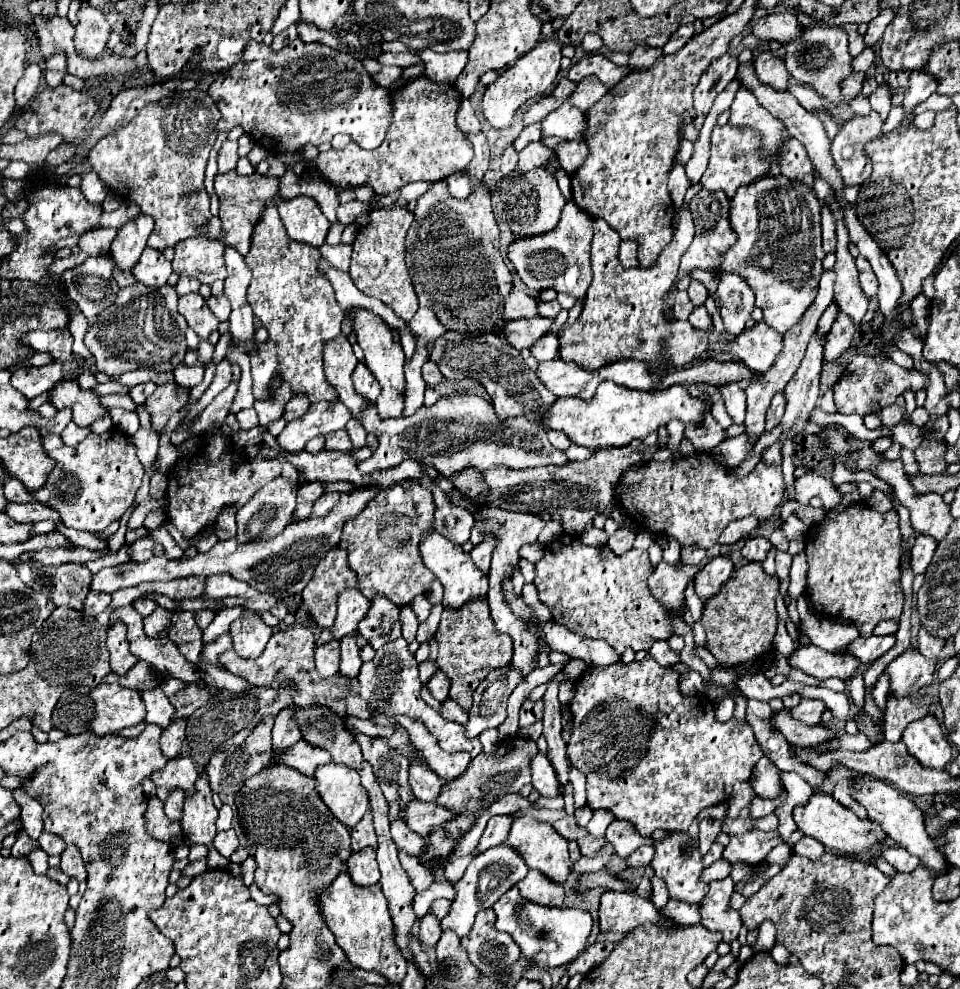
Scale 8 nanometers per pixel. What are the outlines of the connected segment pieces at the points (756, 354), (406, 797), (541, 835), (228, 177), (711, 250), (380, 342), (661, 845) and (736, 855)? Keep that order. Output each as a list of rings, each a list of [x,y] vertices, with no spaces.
[[[758,322],[752,330],[746,328],[742,334],[738,334],[732,340],[716,340],[708,344],[706,352],[698,356],[698,360],[692,360],[690,364],[684,364],[680,370],[704,364],[706,360],[714,360],[720,354],[732,354],[738,360],[742,360],[750,370],[766,372],[772,364],[778,352],[782,350],[782,336],[774,332],[766,322]]]
[[[352,730],[352,732],[356,736],[356,742],[362,748],[364,760],[368,760],[372,764],[376,780],[378,780],[386,800],[388,802],[394,802],[396,798],[402,800],[402,812],[398,816],[402,816],[402,820],[406,820],[406,806],[414,800],[414,794],[408,784],[410,762],[402,754],[390,750],[384,740],[376,740],[372,744],[368,736],[364,736],[356,730]]]
[[[516,818],[510,828],[506,844],[518,850],[518,854],[524,858],[530,870],[542,872],[548,880],[554,880],[560,886],[566,884],[566,878],[572,870],[572,860],[568,856],[568,840],[562,838],[554,828],[550,828],[550,824],[542,824],[532,818]]]
[[[230,170],[228,174],[218,174],[214,178],[214,190],[220,198],[222,240],[234,246],[242,256],[246,256],[250,252],[254,228],[262,218],[262,210],[266,210],[268,200],[276,200],[276,196],[280,194],[280,178],[272,178],[268,174],[258,174],[258,172],[250,176],[238,176],[236,170]]]
[[[704,188],[692,198],[690,202],[690,212],[694,216],[694,224],[696,224],[696,234],[694,240],[690,244],[690,248],[684,252],[682,260],[680,260],[680,270],[678,270],[678,278],[674,280],[670,292],[676,294],[676,282],[682,280],[686,276],[686,272],[694,270],[694,268],[702,268],[702,270],[718,270],[718,264],[722,264],[722,256],[726,252],[726,248],[734,246],[734,230],[730,230],[730,220],[728,220],[728,210],[730,210],[730,200],[728,196],[720,190],[720,192],[706,192]]]
[[[352,308],[348,312],[354,312],[354,332],[358,336],[358,344],[360,348],[364,350],[364,364],[368,366],[368,370],[374,374],[374,378],[380,382],[382,386],[382,394],[378,396],[376,400],[376,408],[378,408],[378,414],[382,420],[386,418],[400,418],[402,416],[402,410],[404,410],[404,352],[402,352],[402,346],[398,342],[394,342],[392,334],[390,334],[390,328],[384,324],[384,320],[380,316],[376,316],[374,312],[370,310],[364,310],[364,308]]]
[[[678,832],[664,840],[656,840],[656,856],[652,860],[654,874],[666,882],[668,896],[686,904],[700,904],[704,894],[708,892],[708,884],[700,880],[702,872],[702,854],[698,852],[698,840],[692,840],[686,832]]]
[[[750,828],[740,836],[730,836],[728,846],[724,848],[724,858],[734,864],[734,862],[744,862],[744,864],[760,864],[764,862],[766,854],[776,846],[784,842],[778,832],[760,832],[758,828]]]

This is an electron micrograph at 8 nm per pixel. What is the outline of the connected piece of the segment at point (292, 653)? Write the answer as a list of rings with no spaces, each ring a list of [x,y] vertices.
[[[292,624],[288,626],[286,632],[276,632],[270,642],[266,644],[266,652],[254,660],[242,660],[236,652],[226,652],[220,656],[220,662],[232,672],[242,678],[246,678],[254,686],[264,686],[264,688],[278,688],[282,680],[292,678],[298,684],[298,694],[296,694],[296,704],[298,706],[326,706],[330,708],[336,716],[358,716],[358,718],[368,718],[368,706],[364,704],[352,704],[356,702],[358,696],[358,680],[344,678],[340,674],[334,674],[330,678],[322,678],[316,668],[314,668],[315,636],[304,626]]]

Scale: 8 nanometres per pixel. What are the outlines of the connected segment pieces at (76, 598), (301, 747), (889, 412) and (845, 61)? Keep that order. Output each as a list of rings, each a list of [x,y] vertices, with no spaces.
[[[12,560],[18,576],[34,590],[48,596],[54,606],[68,606],[84,612],[84,600],[90,592],[92,572],[84,564],[60,564],[60,566],[38,566],[34,562],[20,564]]]
[[[300,740],[294,748],[290,748],[282,756],[280,762],[282,764],[288,764],[290,768],[296,768],[298,772],[302,772],[306,776],[312,776],[314,774],[314,768],[332,762],[332,758],[330,758],[330,754],[326,754],[326,750],[316,748],[312,744],[306,744],[304,740]]]
[[[898,396],[898,400],[894,404],[890,404],[890,406],[880,410],[880,420],[882,420],[884,426],[892,428],[892,426],[896,426],[900,422],[902,414],[904,414],[904,398]]]
[[[808,28],[802,38],[804,44],[788,44],[784,56],[790,76],[798,84],[812,86],[828,104],[838,106],[842,100],[840,84],[852,74],[852,56],[848,52],[848,34],[840,28]]]

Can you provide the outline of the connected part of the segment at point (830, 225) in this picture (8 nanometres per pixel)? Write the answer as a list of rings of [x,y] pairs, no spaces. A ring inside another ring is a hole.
[[[826,204],[822,206],[822,242],[824,242],[824,252],[834,252],[836,228],[834,228],[834,216],[830,214],[830,208],[826,208]]]

